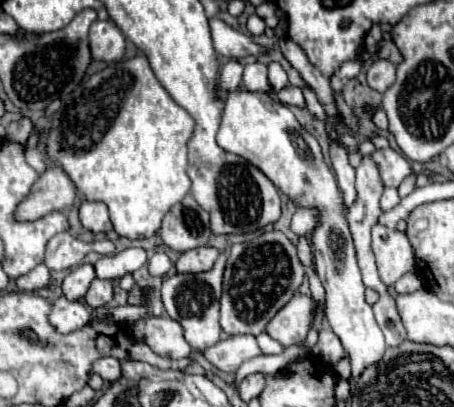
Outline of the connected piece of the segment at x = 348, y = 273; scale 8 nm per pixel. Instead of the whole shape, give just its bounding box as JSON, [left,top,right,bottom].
[217,90,387,380]

